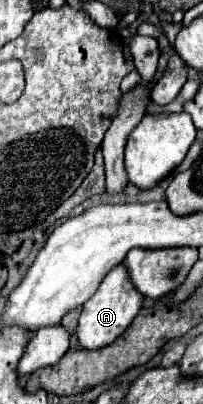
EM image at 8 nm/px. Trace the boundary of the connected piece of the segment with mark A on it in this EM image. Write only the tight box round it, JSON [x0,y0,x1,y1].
[76,264,144,350]

